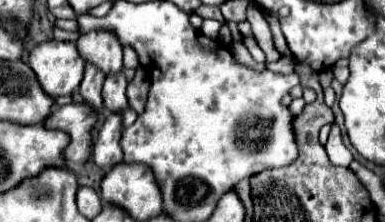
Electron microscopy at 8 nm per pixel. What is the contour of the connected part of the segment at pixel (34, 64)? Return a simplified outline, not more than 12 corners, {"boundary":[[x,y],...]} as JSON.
{"boundary":[[44,42],[30,52],[42,90],[72,94],[84,78],[74,42]]}

